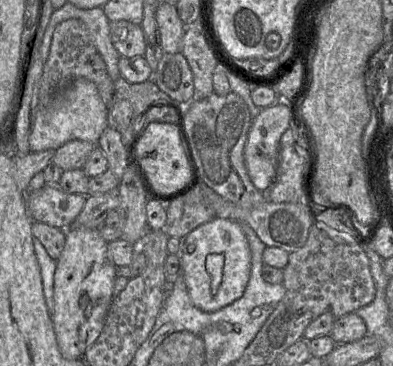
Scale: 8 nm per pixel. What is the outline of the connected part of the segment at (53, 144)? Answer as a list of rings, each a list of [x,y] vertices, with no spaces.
[[[78,78],[53,96],[47,104],[38,107],[34,127],[29,136],[30,151],[56,150],[70,140],[97,143],[108,126],[108,107],[96,85],[86,78]]]

